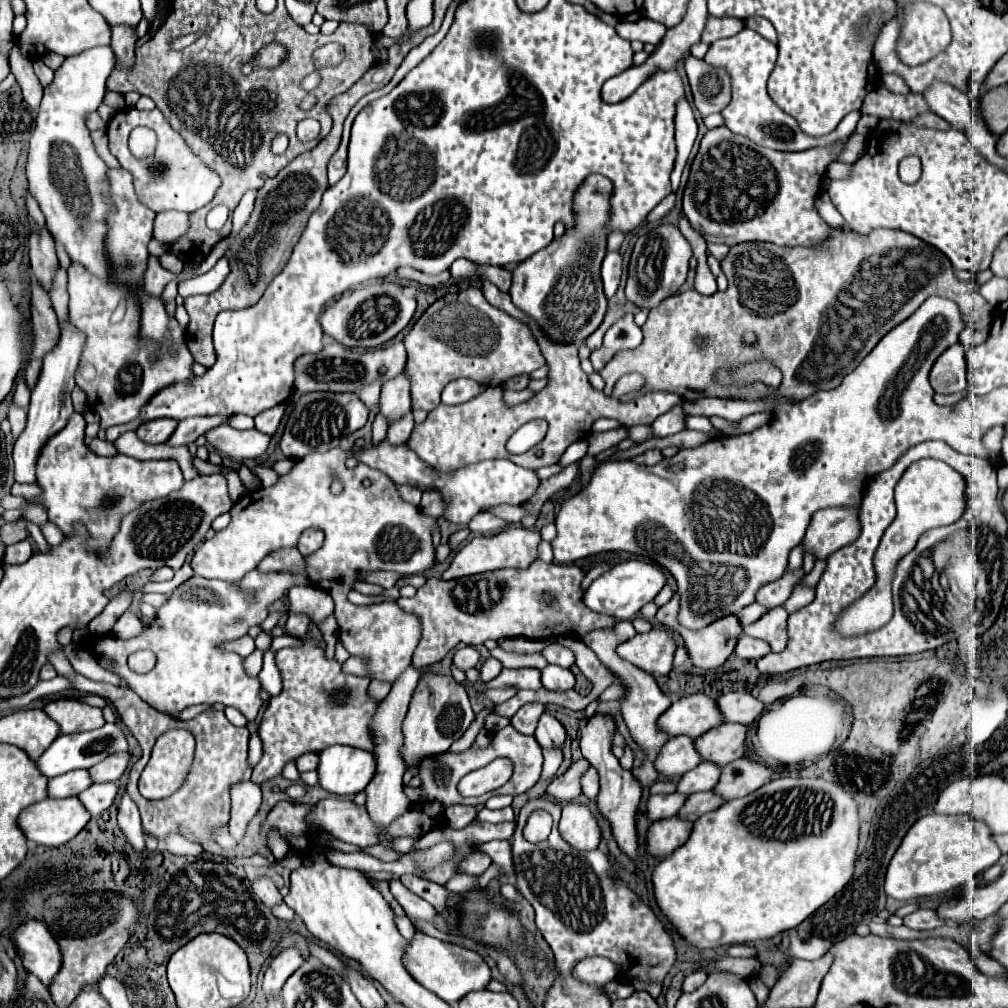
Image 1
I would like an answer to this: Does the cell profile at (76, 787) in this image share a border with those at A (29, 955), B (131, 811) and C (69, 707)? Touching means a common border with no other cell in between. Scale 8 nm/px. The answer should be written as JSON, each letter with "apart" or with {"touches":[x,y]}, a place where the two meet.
{"A":"apart","B":"apart","C":"apart"}

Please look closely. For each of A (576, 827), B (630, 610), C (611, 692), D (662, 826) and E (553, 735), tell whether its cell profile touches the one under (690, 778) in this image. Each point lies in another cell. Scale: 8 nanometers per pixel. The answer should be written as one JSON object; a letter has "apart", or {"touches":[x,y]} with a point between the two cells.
{"A":"apart","B":"apart","C":"apart","D":"apart","E":"apart"}

